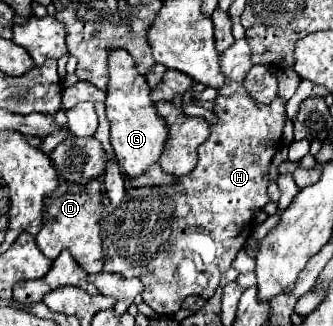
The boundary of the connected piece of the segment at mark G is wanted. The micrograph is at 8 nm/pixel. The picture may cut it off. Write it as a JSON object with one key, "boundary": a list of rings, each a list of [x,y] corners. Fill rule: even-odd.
{"boundary":[[[112,50],[108,56],[108,88],[106,88],[106,118],[110,122],[110,142],[114,154],[130,178],[140,176],[150,164],[156,164],[166,142],[166,122],[156,114],[150,102],[150,88],[138,74],[132,56],[126,50]]]}

